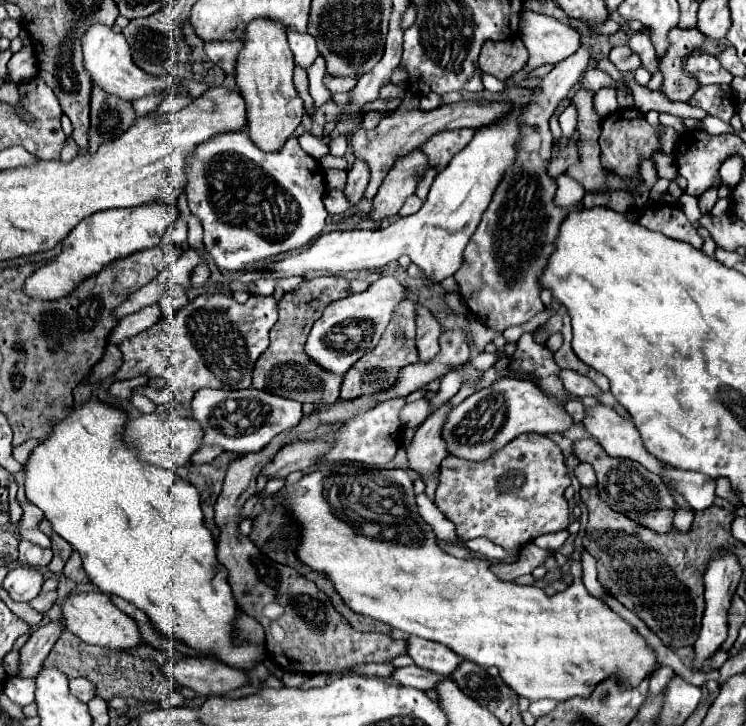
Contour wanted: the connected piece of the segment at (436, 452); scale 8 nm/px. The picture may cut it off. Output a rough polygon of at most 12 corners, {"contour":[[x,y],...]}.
{"contour":[[452,403],[440,405],[418,427],[408,467],[434,473],[448,455],[440,429]]}

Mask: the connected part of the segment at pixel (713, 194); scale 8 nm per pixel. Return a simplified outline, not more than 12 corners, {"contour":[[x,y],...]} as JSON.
{"contour":[[720,176],[714,179],[712,188],[698,198],[700,211],[709,214],[718,199]]}

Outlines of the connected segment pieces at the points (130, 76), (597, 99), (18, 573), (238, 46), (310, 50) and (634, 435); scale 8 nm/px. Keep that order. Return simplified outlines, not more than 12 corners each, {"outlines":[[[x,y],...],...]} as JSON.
{"outlines":[[[106,25],[84,35],[90,81],[120,99],[164,93],[152,77],[130,45]],[[600,87],[594,107],[604,119],[618,109],[616,87]],[[28,565],[8,571],[2,587],[14,601],[32,601],[44,577]],[[210,41],[204,51],[212,63],[234,75],[242,41]],[[288,31],[294,63],[304,71],[318,59],[316,41],[308,33]],[[612,407],[586,409],[584,427],[610,457],[660,475],[632,419]]]}

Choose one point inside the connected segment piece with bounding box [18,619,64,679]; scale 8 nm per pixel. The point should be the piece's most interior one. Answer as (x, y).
(32, 655)

